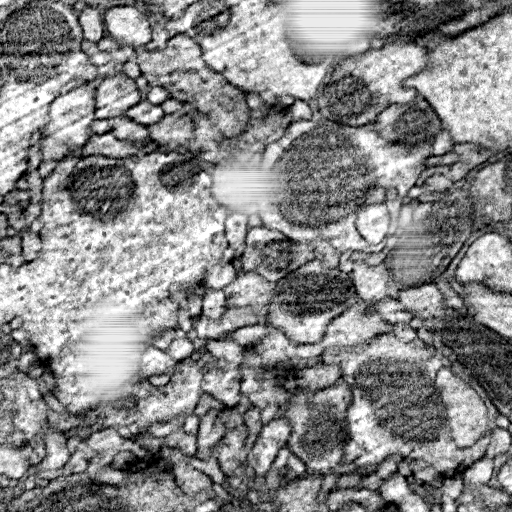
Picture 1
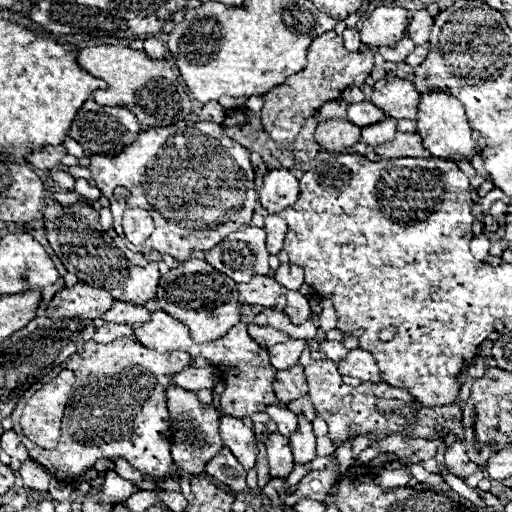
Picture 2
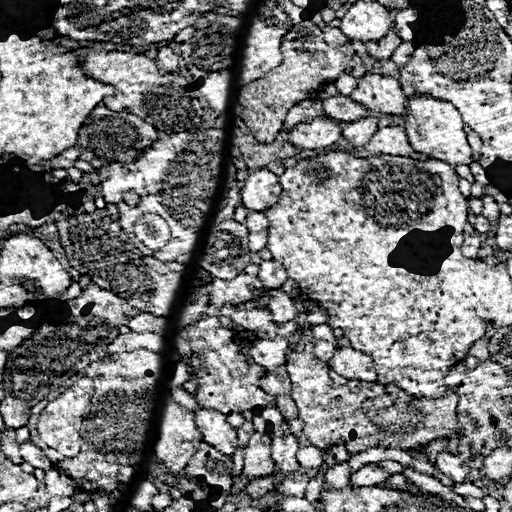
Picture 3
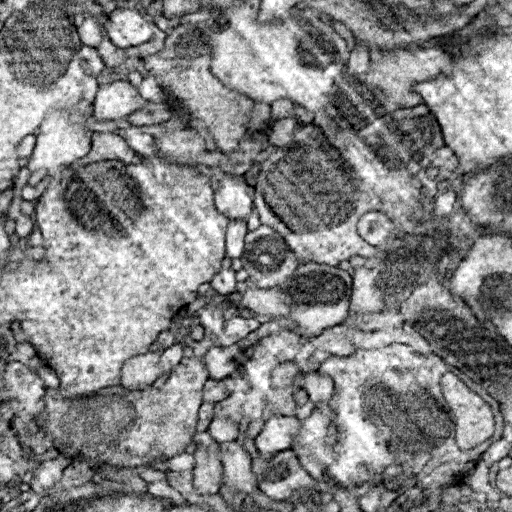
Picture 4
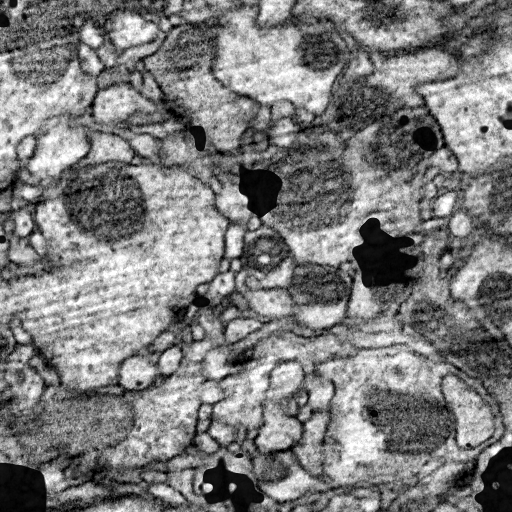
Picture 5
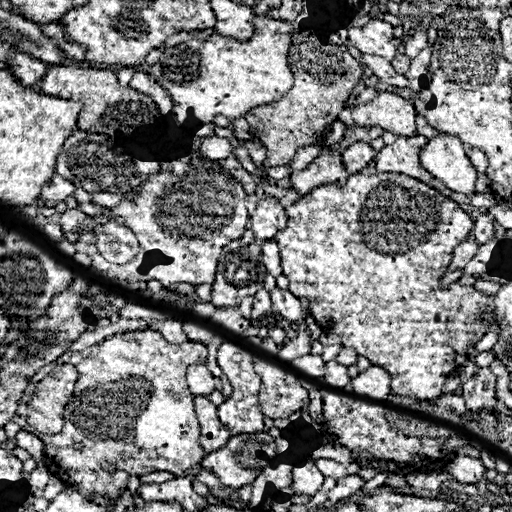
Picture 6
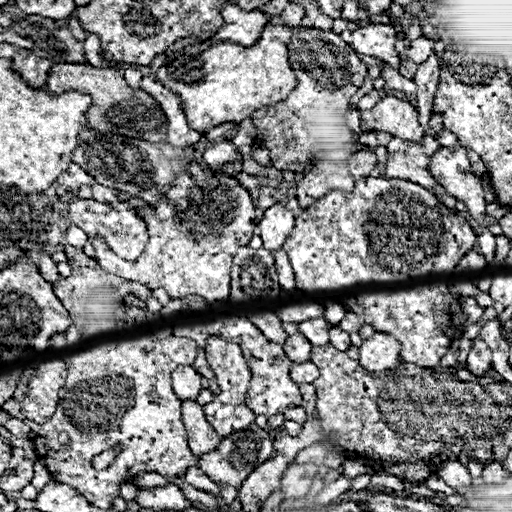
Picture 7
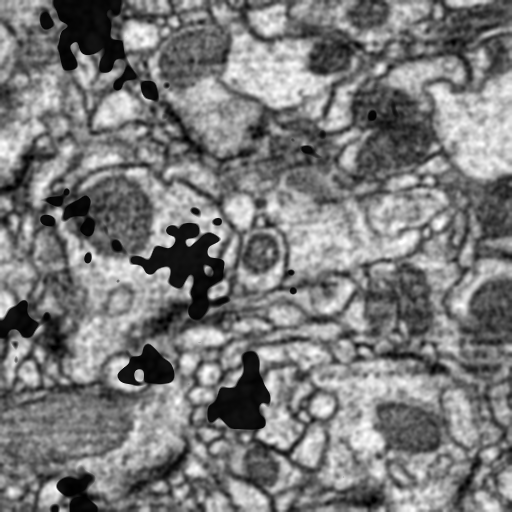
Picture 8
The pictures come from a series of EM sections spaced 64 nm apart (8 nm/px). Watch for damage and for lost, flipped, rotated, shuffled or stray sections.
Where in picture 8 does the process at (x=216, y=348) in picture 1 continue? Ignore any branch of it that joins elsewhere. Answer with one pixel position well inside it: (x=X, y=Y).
(x=208, y=375)

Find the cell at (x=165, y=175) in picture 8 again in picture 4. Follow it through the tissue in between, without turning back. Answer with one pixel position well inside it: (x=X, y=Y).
(x=182, y=143)

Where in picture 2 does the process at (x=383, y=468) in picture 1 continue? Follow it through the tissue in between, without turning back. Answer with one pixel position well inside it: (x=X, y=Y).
(x=123, y=468)

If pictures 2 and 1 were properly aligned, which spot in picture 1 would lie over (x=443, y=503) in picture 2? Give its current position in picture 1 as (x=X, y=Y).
(x=68, y=503)

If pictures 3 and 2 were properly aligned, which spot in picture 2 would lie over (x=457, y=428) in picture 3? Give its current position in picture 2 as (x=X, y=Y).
(x=465, y=431)

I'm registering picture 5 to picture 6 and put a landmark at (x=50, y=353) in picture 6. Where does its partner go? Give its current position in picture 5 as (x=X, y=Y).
(x=467, y=365)

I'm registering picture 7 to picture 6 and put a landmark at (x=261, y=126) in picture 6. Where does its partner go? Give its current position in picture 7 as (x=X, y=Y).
(x=268, y=126)

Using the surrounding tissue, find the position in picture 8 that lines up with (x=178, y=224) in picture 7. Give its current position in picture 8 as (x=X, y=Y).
(x=336, y=205)

